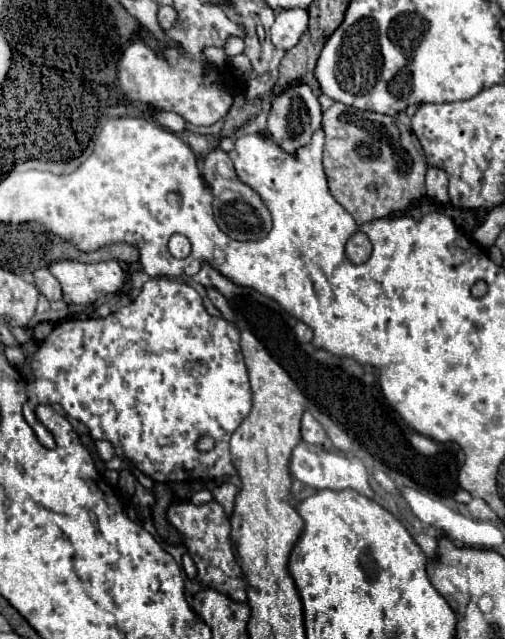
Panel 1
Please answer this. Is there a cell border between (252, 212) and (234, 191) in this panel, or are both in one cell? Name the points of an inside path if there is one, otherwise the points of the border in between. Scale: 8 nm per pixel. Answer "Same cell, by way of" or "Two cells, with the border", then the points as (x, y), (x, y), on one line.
Same cell, by way of (240, 204)

